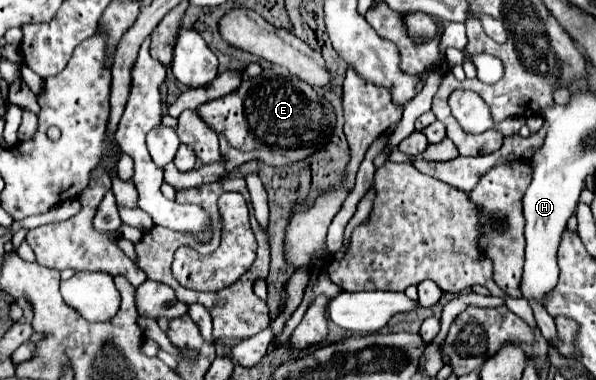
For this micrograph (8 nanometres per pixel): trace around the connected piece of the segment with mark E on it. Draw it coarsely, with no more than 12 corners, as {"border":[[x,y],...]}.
{"border":[[286,77],[248,79],[196,111],[234,171],[328,141],[334,109]]}

